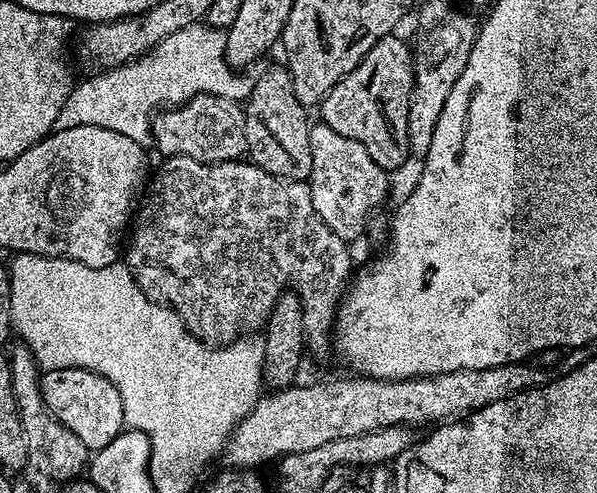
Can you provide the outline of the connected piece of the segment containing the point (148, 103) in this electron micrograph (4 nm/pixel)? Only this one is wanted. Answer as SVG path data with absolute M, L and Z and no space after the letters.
M203 21L190 24L186 28L178 28L178 32L174 32L170 36L166 36L166 40L159 42L153 50L149 50L147 54L140 55L139 58L133 58L131 62L124 62L121 66L114 67L113 70L105 70L97 73L97 78L88 78L85 82L77 81L73 85L70 96L66 96L66 104L62 104L62 109L58 111L58 120L54 120L53 130L65 130L66 128L74 128L75 126L93 126L94 128L110 128L110 132L118 132L122 136L130 136L130 140L134 140L137 144L147 147L152 142L152 119L161 108L171 108L179 106L181 102L189 102L196 94L217 94L223 98L230 98L234 102L243 103L250 96L252 91L253 79L247 78L247 73L237 72L234 67L224 58L224 45L226 44L226 33L223 29L215 26L209 26Z

